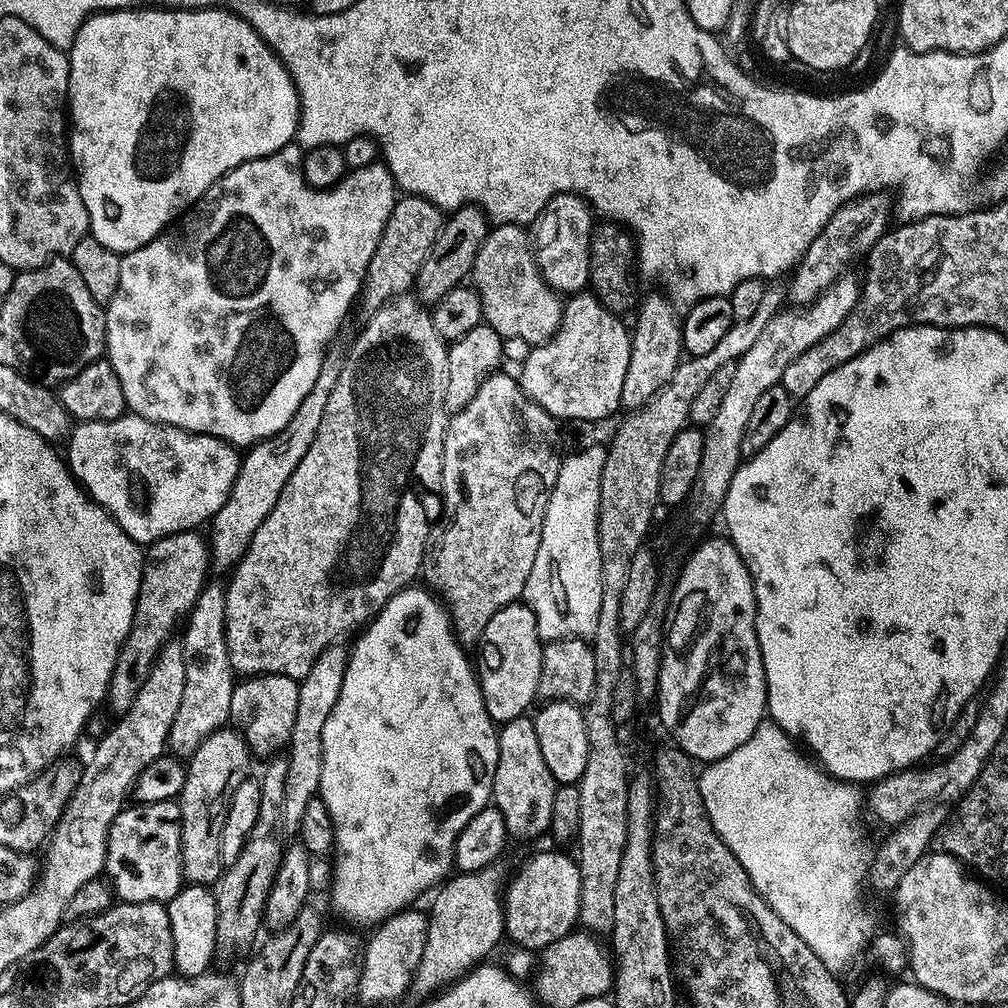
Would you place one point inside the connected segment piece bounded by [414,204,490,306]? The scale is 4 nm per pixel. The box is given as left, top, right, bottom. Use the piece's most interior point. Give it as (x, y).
(449, 264)

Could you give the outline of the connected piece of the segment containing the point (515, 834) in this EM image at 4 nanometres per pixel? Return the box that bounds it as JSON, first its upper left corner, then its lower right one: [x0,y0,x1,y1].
[491,714,556,841]

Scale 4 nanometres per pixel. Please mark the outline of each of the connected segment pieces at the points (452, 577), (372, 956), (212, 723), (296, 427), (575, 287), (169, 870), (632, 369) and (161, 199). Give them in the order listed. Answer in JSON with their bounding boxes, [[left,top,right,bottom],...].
[[423,375,562,646],[359,906,428,1004],[168,583,234,758],[210,359,340,574],[530,192,594,294],[104,800,184,904],[620,296,684,410],[67,8,300,254]]

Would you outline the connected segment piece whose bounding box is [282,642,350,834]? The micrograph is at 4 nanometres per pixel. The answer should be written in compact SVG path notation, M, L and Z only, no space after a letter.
M343 643L329 644L318 654L314 666L305 674L303 680L299 681L298 711L294 718L294 730L290 734L290 742L286 749L286 795L282 797L282 822L284 832L290 834L299 833L302 813L310 803L310 798L318 795L320 783L322 782L322 730L326 730L326 718L330 718L330 710L334 710L334 702L338 702L338 694L342 690L342 678L346 678L348 669L349 649L343 648Z

